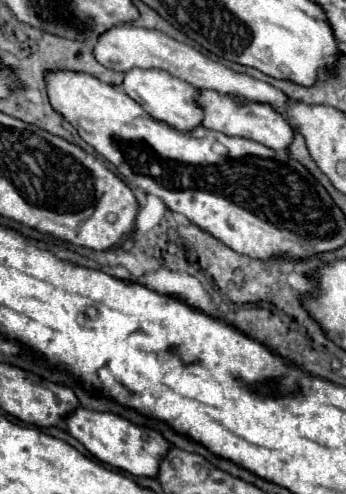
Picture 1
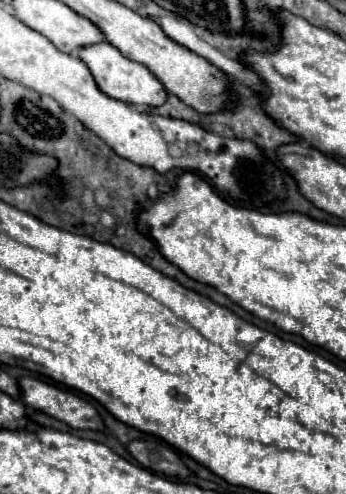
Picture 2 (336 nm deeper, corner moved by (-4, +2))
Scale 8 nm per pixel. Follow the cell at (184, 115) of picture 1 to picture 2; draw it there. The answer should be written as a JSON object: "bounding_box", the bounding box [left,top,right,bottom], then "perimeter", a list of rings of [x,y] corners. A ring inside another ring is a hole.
{"bounding_box":[78,42,168,108],"perimeter":[[[102,42],[102,44],[96,44],[96,46],[88,46],[88,48],[80,48],[78,50],[78,58],[90,68],[98,88],[104,94],[108,94],[108,96],[112,96],[116,100],[130,102],[130,104],[142,104],[142,106],[148,106],[148,108],[158,108],[158,106],[162,106],[168,100],[166,88],[162,86],[162,82],[146,66],[142,66],[138,62],[132,62],[130,58],[124,58],[120,54],[120,50],[116,50],[108,42]]]}

